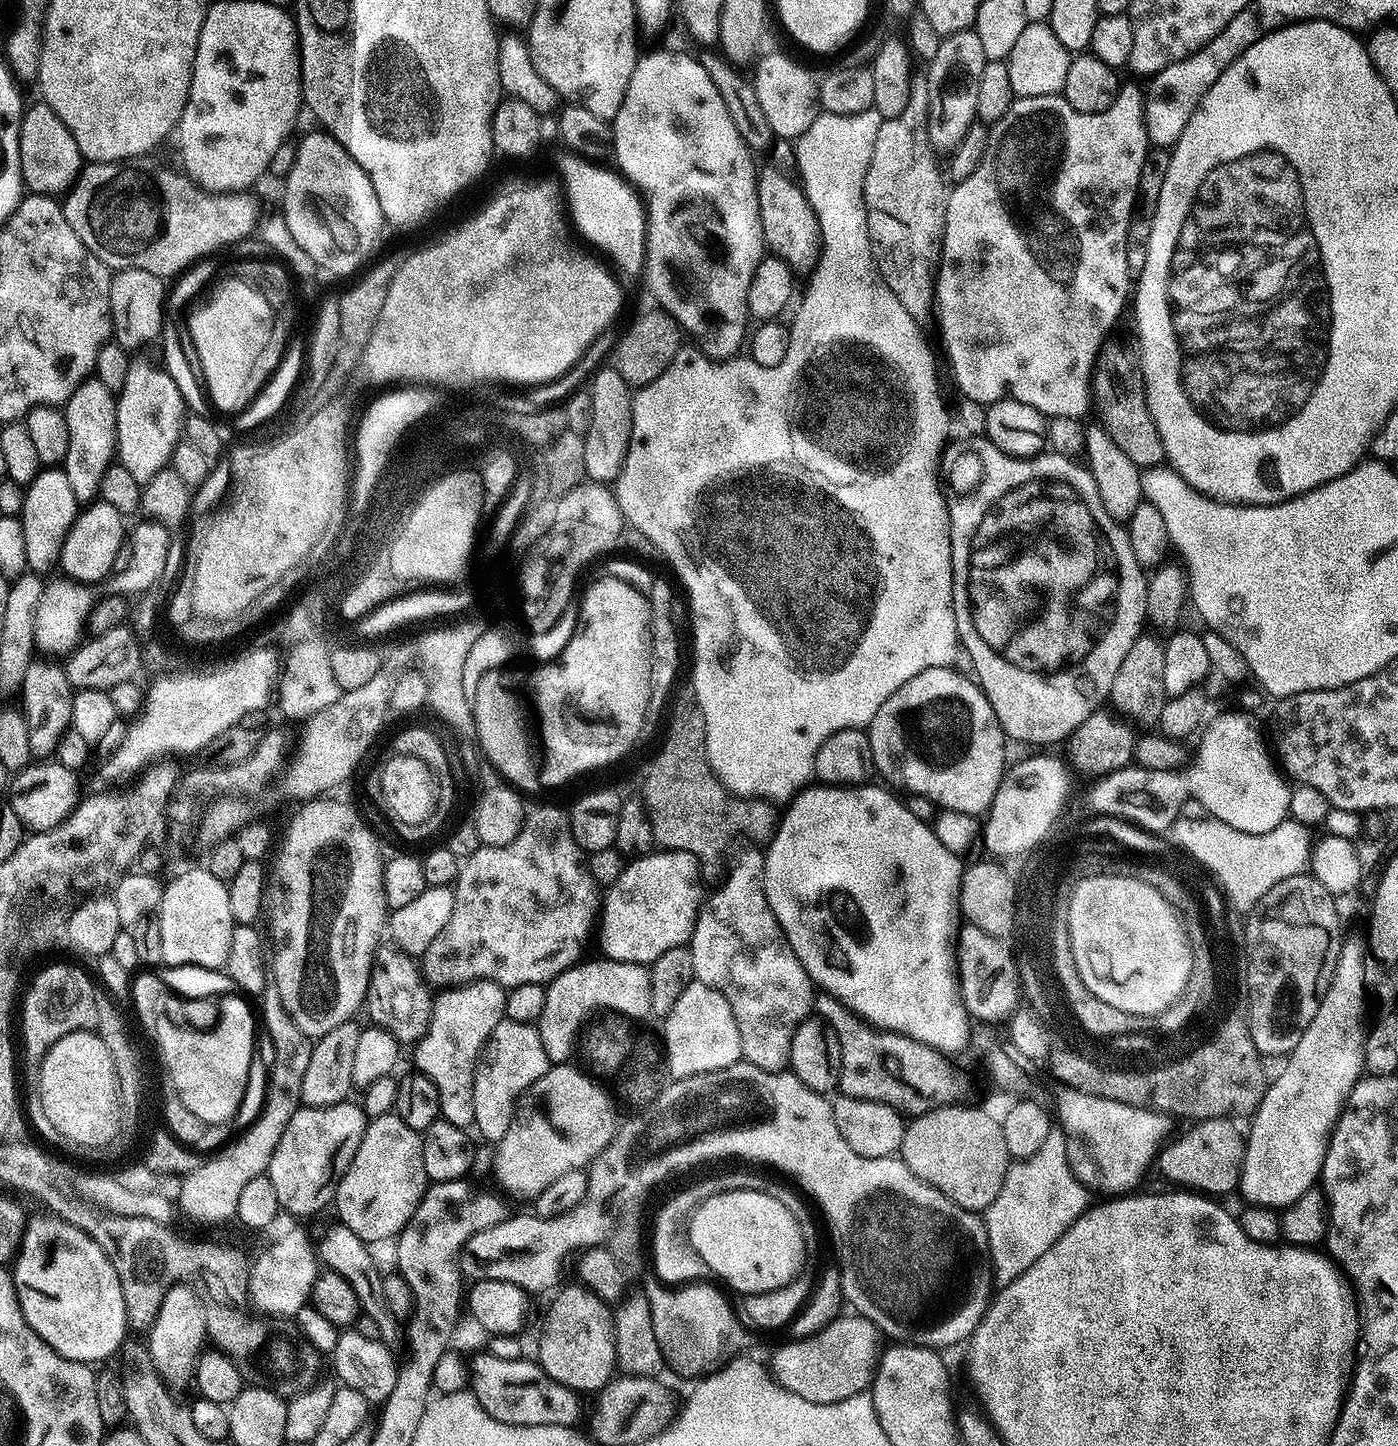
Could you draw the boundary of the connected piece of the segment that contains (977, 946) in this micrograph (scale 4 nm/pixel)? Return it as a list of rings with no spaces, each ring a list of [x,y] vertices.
[[[965,923],[959,929],[956,959],[960,996],[973,1021],[998,1026],[1002,1022],[1001,1016],[1013,1014],[1012,1004],[1017,996],[1012,963],[1016,956],[1006,945],[1001,937],[986,934],[986,930],[978,930],[973,924]]]

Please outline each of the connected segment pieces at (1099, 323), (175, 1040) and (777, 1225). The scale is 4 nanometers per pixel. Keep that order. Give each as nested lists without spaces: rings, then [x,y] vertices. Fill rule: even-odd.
[[[1125,83],[1121,87],[1120,93],[1117,94],[1116,100],[1106,110],[1095,112],[1094,114],[1082,114],[1078,110],[1074,110],[1074,106],[1070,106],[1070,102],[1066,102],[1063,95],[1055,96],[1039,96],[1038,98],[1026,98],[1025,96],[1013,99],[1010,110],[1006,110],[1006,114],[1002,114],[1002,118],[996,124],[991,125],[988,133],[988,145],[986,146],[986,154],[982,154],[982,162],[978,162],[978,170],[974,170],[974,174],[970,174],[970,178],[966,178],[962,182],[952,184],[948,201],[946,202],[946,226],[944,227],[944,245],[942,246],[942,254],[940,255],[940,267],[936,269],[936,303],[934,305],[935,315],[940,316],[940,334],[944,338],[944,350],[948,354],[948,362],[952,366],[952,376],[956,379],[956,384],[960,387],[960,396],[965,400],[973,400],[982,405],[990,405],[998,400],[1007,400],[1009,398],[1018,402],[1026,402],[1026,406],[1034,406],[1034,410],[1038,410],[1046,418],[1061,416],[1062,418],[1074,418],[1079,420],[1089,415],[1090,405],[1092,404],[1092,367],[1096,364],[1096,356],[1100,352],[1100,348],[1104,341],[1109,339],[1112,327],[1116,324],[1116,319],[1124,312],[1124,303],[1129,303],[1130,293],[1134,288],[1134,277],[1130,274],[1130,270],[1126,266],[1126,246],[1128,245],[1128,227],[1132,221],[1132,211],[1136,209],[1136,201],[1140,195],[1140,179],[1142,178],[1142,162],[1146,162],[1146,154],[1150,147],[1148,139],[1148,131],[1144,125],[1144,102],[1145,93],[1140,93],[1134,85]]]
[[[240,994],[225,995],[219,1001],[220,1021],[209,1032],[179,1028],[163,1018],[157,1020],[156,1035],[159,1045],[164,1049],[164,1066],[172,1072],[182,1106],[198,1114],[206,1126],[226,1123],[239,1110],[244,1091],[248,1088],[258,1020],[252,1017],[252,1008],[247,1002]]]
[[[738,1190],[737,1192],[720,1193],[717,1196],[703,1201],[692,1213],[688,1222],[688,1240],[694,1246],[694,1250],[706,1262],[709,1273],[720,1280],[725,1280],[734,1291],[739,1294],[751,1294],[753,1292],[769,1292],[778,1290],[778,1286],[786,1286],[793,1283],[796,1277],[801,1275],[806,1259],[804,1243],[802,1242],[802,1230],[800,1224],[770,1194],[751,1192],[750,1190]]]

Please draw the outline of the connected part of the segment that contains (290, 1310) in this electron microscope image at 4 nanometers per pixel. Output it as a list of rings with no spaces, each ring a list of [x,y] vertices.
[[[292,1228],[284,1232],[257,1260],[251,1261],[248,1269],[248,1298],[253,1309],[260,1312],[273,1312],[276,1316],[295,1317],[297,1312],[309,1303],[312,1295],[312,1283],[318,1275],[318,1248],[300,1228]]]

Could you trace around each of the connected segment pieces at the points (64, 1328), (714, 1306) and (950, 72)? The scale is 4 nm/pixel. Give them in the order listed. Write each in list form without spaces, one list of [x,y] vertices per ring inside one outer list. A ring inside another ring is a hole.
[[[52,1214],[45,1215],[27,1221],[24,1239],[20,1242],[14,1260],[16,1268],[11,1269],[22,1314],[30,1327],[55,1352],[62,1354],[62,1358],[95,1365],[96,1360],[115,1357],[125,1343],[124,1331],[128,1328],[130,1316],[130,1309],[122,1298],[122,1282],[118,1282],[118,1270],[114,1270],[110,1258],[106,1258],[102,1246],[98,1246],[92,1236],[87,1236],[82,1229]]]
[[[646,1270],[641,1273],[640,1286],[650,1302],[654,1336],[668,1370],[686,1378],[700,1378],[749,1351],[753,1331],[737,1313],[735,1316],[727,1298],[708,1282],[669,1286],[657,1280],[653,1271]]]
[[[974,30],[955,32],[941,39],[938,54],[927,61],[926,79],[928,81],[928,133],[933,149],[940,154],[950,154],[966,138],[966,130],[977,123],[978,81],[982,70],[988,64],[982,41]],[[944,152],[944,153],[943,153]]]

